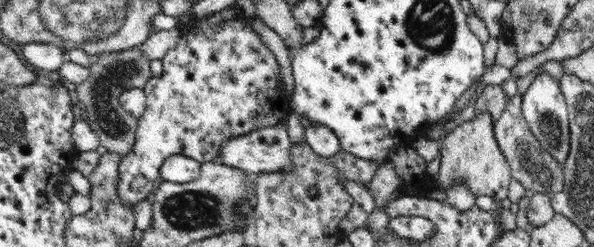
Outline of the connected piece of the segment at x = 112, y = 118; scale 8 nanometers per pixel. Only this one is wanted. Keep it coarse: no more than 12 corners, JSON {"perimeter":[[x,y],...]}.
{"perimeter":[[139,48],[103,52],[75,87],[108,152],[134,148],[139,121],[125,89],[152,77]]}

